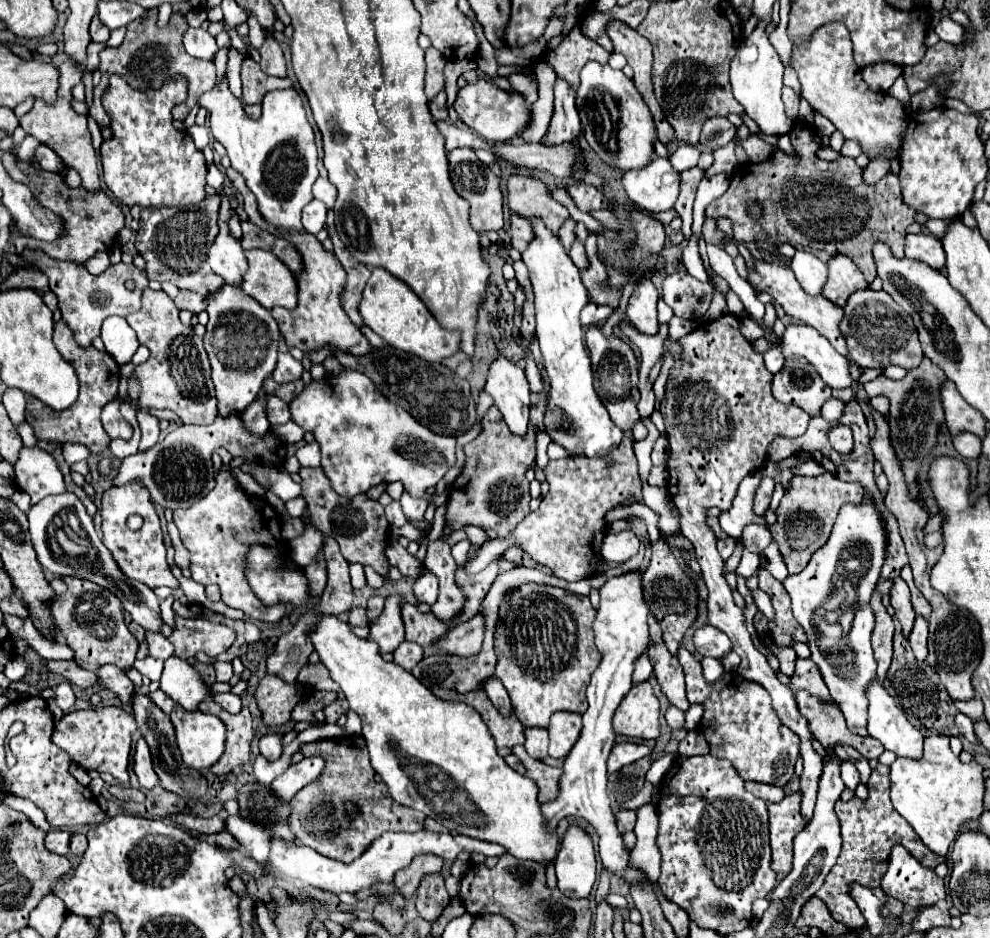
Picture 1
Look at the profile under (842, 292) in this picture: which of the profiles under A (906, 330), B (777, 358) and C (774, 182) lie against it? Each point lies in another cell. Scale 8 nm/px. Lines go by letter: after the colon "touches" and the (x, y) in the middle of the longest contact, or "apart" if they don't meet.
A: touches (852, 293)
B: apart
C: touches (854, 264)

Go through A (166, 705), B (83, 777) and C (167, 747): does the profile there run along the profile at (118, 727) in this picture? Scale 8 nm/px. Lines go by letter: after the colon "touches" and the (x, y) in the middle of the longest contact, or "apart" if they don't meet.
A: apart
B: touches (80, 765)
C: touches (135, 721)

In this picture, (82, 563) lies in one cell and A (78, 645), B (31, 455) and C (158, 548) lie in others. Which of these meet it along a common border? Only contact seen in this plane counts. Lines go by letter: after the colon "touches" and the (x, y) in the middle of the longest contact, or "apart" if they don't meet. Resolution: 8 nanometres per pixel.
A: touches (100, 586)
B: touches (47, 496)
C: touches (120, 567)

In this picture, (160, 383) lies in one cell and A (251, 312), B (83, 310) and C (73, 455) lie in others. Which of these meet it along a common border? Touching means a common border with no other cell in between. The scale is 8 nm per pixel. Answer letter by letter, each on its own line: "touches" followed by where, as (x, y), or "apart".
A: touches (210, 375)
B: touches (141, 303)
C: apart

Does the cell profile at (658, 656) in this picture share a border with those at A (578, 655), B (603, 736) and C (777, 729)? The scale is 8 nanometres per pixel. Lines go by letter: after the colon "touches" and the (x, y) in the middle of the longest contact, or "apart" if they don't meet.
A: apart
B: touches (648, 639)
C: touches (684, 682)

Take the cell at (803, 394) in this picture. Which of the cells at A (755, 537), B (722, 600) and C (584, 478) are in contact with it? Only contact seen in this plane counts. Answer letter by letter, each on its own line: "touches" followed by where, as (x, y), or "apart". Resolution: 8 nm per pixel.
A: apart
B: touches (785, 402)
C: apart

